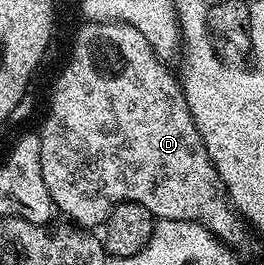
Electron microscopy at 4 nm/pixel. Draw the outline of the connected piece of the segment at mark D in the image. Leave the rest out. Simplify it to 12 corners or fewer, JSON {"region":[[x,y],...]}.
{"region":[[127,23],[74,35],[40,128],[51,204],[238,249],[182,84]]}

